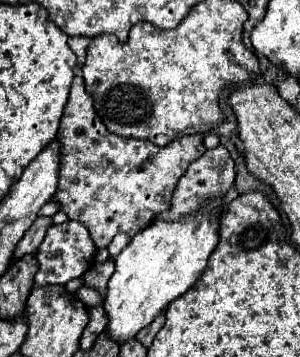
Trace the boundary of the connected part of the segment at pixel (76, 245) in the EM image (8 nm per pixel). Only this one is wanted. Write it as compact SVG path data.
M67 220L63 224L51 226L35 254L35 258L39 262L39 272L35 276L37 286L63 286L69 280L83 276L85 270L89 270L89 266L93 264L95 252L97 252L97 248L81 222Z

